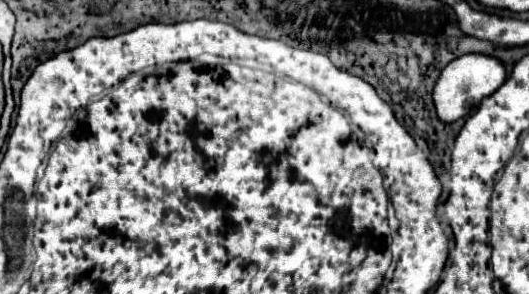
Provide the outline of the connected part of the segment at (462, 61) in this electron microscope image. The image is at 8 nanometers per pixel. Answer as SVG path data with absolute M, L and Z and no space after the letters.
M465 54L457 60L453 60L451 64L447 64L447 68L443 68L435 88L433 88L433 104L435 104L435 112L437 118L445 124L455 122L463 116L467 116L473 108L479 106L479 102L487 96L491 96L503 82L505 82L505 68L497 58L491 56L481 56L481 54Z

